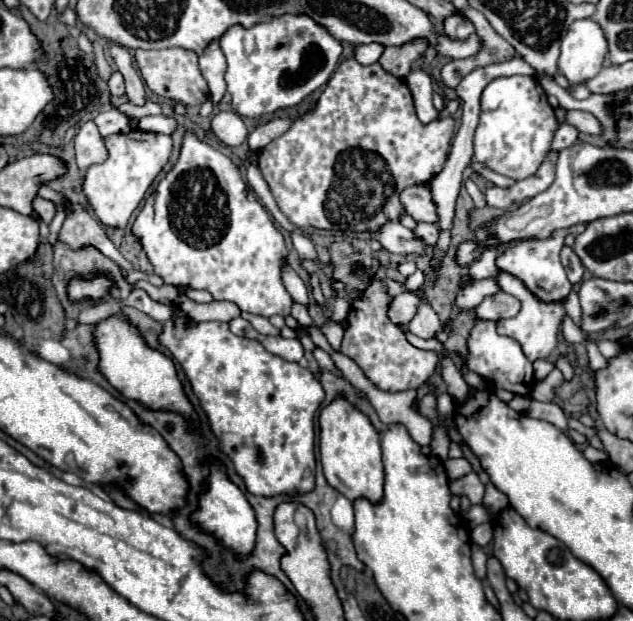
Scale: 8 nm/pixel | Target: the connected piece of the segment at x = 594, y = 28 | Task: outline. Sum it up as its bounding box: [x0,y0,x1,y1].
[557,18,607,86]

